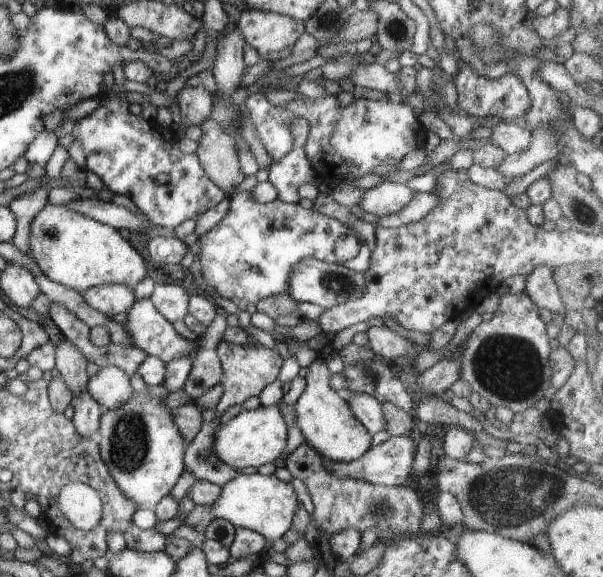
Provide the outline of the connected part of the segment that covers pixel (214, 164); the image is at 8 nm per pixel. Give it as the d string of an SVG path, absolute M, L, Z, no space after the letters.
M212 119L204 122L201 128L204 134L200 138L196 154L206 174L228 197L246 177L240 170L235 137Z

